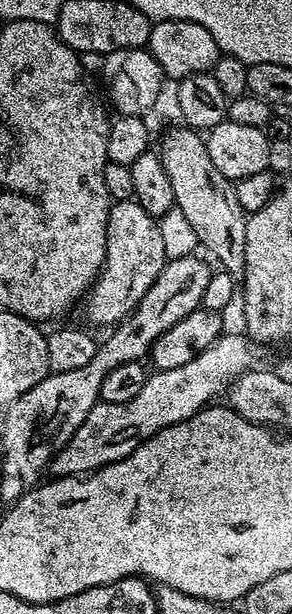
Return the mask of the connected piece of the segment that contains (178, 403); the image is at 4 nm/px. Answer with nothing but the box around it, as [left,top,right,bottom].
[51,335,262,478]

